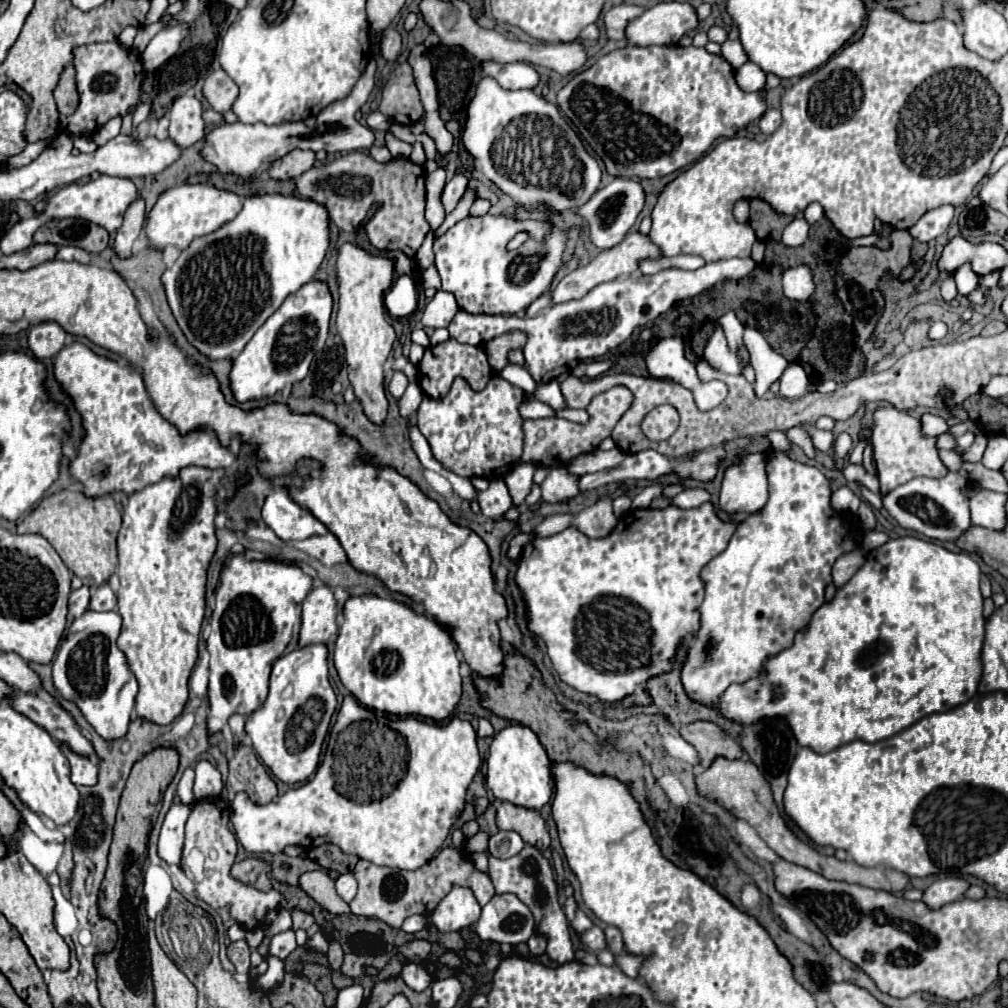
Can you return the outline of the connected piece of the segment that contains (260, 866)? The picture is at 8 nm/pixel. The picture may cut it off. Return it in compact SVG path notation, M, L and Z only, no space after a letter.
M244 859L240 863L234 863L232 875L252 887L258 887L260 891L270 891L272 887L272 875L270 875L270 863L264 859Z

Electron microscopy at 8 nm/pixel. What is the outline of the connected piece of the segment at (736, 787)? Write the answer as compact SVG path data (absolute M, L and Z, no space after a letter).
M718 757L712 767L708 767L700 777L696 777L696 785L698 791L702 795L706 795L708 799L718 799L724 803L724 807L740 817L746 819L756 831L758 835L764 839L764 843L776 851L782 859L806 867L826 879L834 879L834 881L846 881L846 883L856 883L856 885L864 885L864 887L872 887L872 889L882 889L882 891L890 891L890 893L898 893L904 891L910 885L910 877L906 873L888 869L888 867L872 867L872 869L864 869L854 861L838 861L836 857L826 857L820 855L816 849L812 849L810 845L806 845L802 839L798 839L786 825L786 821L780 815L778 805L774 803L772 797L772 787L766 781L766 777L762 775L762 771L752 763L752 761L744 761L744 759L724 759Z

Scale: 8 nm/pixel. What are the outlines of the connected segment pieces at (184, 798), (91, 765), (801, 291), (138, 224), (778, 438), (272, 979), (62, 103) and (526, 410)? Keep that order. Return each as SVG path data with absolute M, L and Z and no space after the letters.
M186 769L180 783L178 783L178 791L176 791L176 797L182 801L182 803L190 803L194 801L194 795L192 795L192 785L194 785L194 769Z
M66 751L66 757L70 761L70 769L72 769L72 783L74 785L84 785L84 787L92 787L98 783L98 765L92 759L74 755L72 751Z
M806 265L784 271L784 295L796 301L806 301L814 293L812 271Z
M138 199L128 207L124 215L124 223L118 229L118 235L114 239L114 251L120 259L132 257L132 245L142 231L142 221L144 221L144 201Z
M782 431L768 432L768 439L770 439L771 447L773 447L775 451L788 453L790 447L792 447L790 439L788 439Z
M268 957L268 971L264 975L258 977L260 987L264 989L274 989L278 987L278 983L284 979L284 963L280 959Z
M66 65L60 81L54 89L54 99L60 115L72 115L74 109L78 107L78 91L74 91L74 69L72 65Z
M524 401L524 403L522 403L522 417L524 417L524 419L554 417L554 415L556 415L556 411L554 411L550 405L542 403L542 401L534 401L534 403L530 403L530 401Z

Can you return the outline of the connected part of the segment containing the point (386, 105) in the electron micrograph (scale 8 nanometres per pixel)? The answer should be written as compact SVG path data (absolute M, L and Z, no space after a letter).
M400 63L392 71L392 77L382 89L380 111L388 115L394 123L402 125L414 125L422 117L424 107L408 63Z

